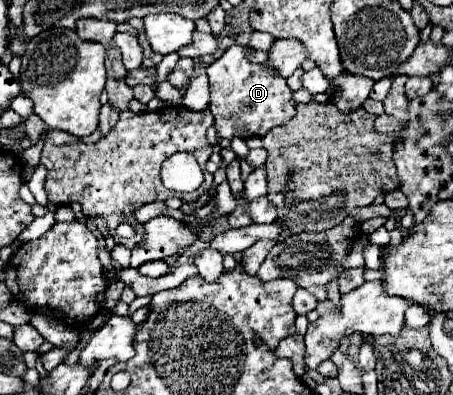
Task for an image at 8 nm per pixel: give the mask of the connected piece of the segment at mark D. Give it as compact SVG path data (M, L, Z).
M230 46L216 62L206 68L210 78L210 112L216 120L216 132L220 138L250 138L264 136L272 128L290 122L296 116L296 102L292 100L292 90L276 70L268 70L264 64L254 64L248 60L248 54L254 52L248 46Z

